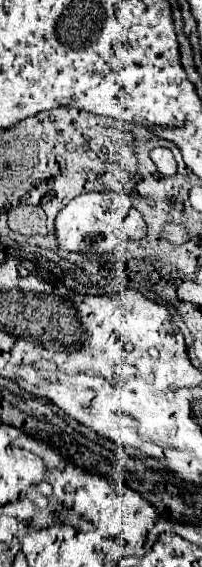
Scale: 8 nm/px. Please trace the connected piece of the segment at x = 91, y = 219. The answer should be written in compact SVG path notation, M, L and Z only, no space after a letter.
M89 192L73 198L57 216L57 240L69 252L113 252L125 238L121 222L131 208L127 194L119 192Z

